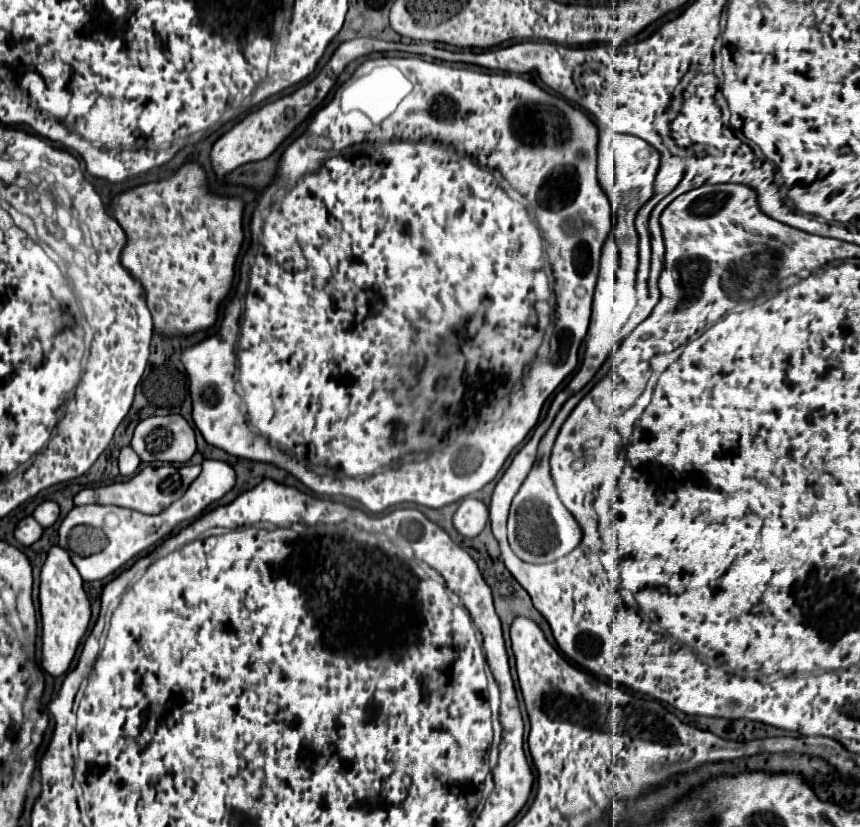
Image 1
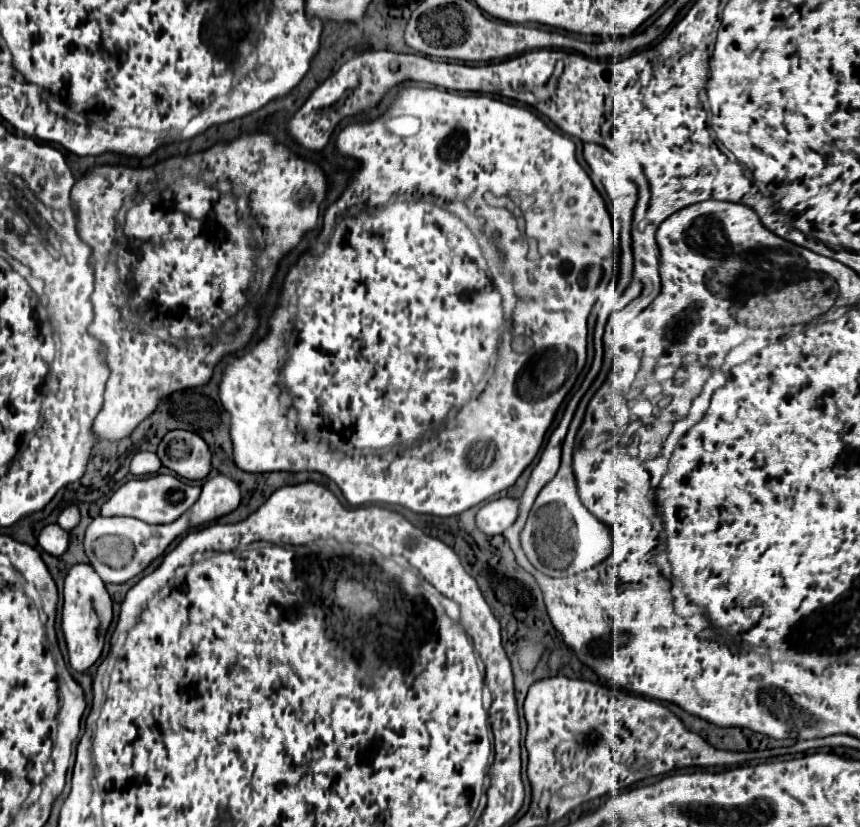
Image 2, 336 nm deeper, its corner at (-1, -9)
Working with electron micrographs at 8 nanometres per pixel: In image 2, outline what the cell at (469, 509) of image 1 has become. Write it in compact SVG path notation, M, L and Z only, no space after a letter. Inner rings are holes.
M496 498L486 502L476 514L476 526L480 532L494 536L502 534L518 514L518 500L514 498Z

